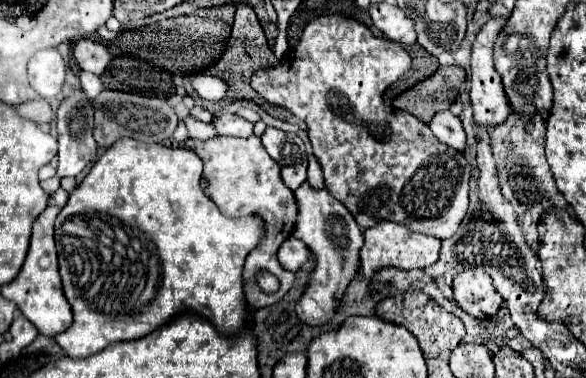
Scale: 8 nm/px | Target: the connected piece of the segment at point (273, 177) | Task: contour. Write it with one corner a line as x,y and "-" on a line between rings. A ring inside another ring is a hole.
252,135
248,139
236,139
236,137
212,137
208,141
196,141
196,139
186,139
184,141
186,149
192,149
202,161
204,161
204,173
202,177
208,181
204,193
218,205
218,209
228,215
228,217
242,217
242,215
260,215
266,223
266,237
264,241
248,253
246,263
244,263
244,293
248,303
254,309
268,307
276,301
282,299
284,293
294,283
294,273
282,269
276,261
276,251
286,241
296,225
296,199
294,193
284,185
280,177
280,165
266,153
264,145
260,143
260,137
-
260,269
266,269
274,273
280,281
280,289
272,295
266,295
260,291
256,283
256,273

